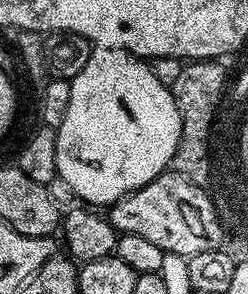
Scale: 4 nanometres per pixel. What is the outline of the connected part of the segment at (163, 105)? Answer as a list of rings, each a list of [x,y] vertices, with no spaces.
[[[96,48],[81,75],[70,83],[69,111],[65,111],[65,119],[55,135],[57,177],[80,197],[80,202],[91,207],[110,207],[125,195],[145,187],[145,183],[161,176],[170,166],[181,139],[181,115],[170,88],[153,75],[144,58],[126,49]]]

